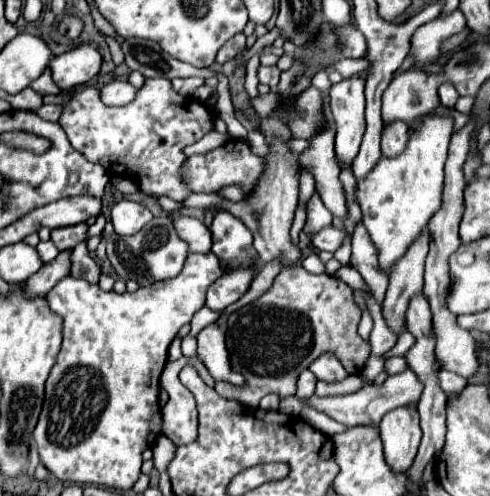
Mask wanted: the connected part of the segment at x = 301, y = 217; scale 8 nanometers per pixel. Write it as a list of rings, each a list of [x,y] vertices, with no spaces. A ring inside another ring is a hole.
[[[301,204],[297,207],[297,210],[295,212],[295,218],[290,230],[292,242],[296,246],[299,242],[299,234],[302,231],[306,222],[306,206],[307,204]]]

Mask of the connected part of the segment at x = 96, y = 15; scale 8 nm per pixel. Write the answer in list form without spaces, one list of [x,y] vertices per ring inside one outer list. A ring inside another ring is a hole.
[[[90,7],[90,12],[94,21],[95,27],[100,32],[105,32],[107,36],[111,36],[111,38],[117,38],[117,32],[113,30],[113,26],[100,14],[98,9],[95,7]]]

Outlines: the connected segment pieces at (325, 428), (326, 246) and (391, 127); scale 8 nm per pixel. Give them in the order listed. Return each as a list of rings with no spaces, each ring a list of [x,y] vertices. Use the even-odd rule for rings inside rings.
[[[309,406],[303,408],[300,416],[308,419],[313,427],[329,436],[344,432],[347,429],[343,424],[335,421],[326,414],[321,414]]]
[[[325,226],[323,230],[319,232],[313,232],[311,234],[311,244],[317,248],[317,250],[327,250],[327,252],[335,252],[343,240],[347,238],[347,232],[343,228],[335,228],[335,226]]]
[[[405,122],[385,124],[381,130],[381,152],[385,156],[397,156],[405,148],[409,126]]]

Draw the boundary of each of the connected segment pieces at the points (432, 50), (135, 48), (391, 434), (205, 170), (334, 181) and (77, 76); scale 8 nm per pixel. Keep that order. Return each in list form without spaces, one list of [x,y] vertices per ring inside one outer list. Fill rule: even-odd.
[[[455,10],[447,18],[431,20],[423,24],[413,36],[411,36],[411,52],[415,54],[415,62],[433,62],[441,54],[441,44],[459,34],[465,28],[465,18],[461,10]]]
[[[127,38],[121,46],[125,54],[125,64],[129,70],[141,72],[145,78],[189,78],[203,76],[203,70],[189,66],[177,58],[171,58],[157,46],[153,40],[143,38]]]
[[[411,406],[395,408],[379,424],[385,460],[395,474],[405,472],[419,450],[421,428],[419,414]]]
[[[237,140],[237,144],[235,142],[227,142],[225,146],[221,146],[217,150],[211,150],[207,154],[191,156],[187,160],[185,178],[189,180],[189,184],[191,184],[191,188],[195,192],[215,192],[215,190],[219,190],[223,186],[229,186],[229,184],[241,184],[245,194],[249,196],[249,192],[251,192],[255,180],[259,178],[261,170],[263,170],[263,160],[259,156],[251,154],[251,150],[249,150],[245,140]]]
[[[331,122],[327,124],[329,126],[321,134],[309,140],[309,148],[299,156],[299,164],[309,166],[309,170],[313,172],[321,200],[331,210],[331,214],[347,214],[345,194],[339,182],[339,164],[335,162],[333,150],[335,134]]]
[[[81,44],[49,62],[53,82],[61,90],[71,90],[75,86],[87,84],[101,68],[101,54],[91,44]]]

